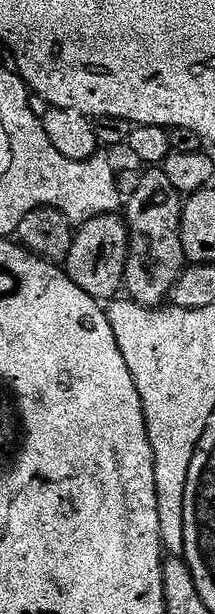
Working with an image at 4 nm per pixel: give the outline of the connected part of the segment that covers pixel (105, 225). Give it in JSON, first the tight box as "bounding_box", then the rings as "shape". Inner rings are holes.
{"bounding_box":[65,215,127,302],"shape":[[[118,215],[98,216],[78,225],[75,241],[65,261],[65,271],[81,290],[85,290],[85,294],[100,302],[110,301],[118,293],[115,291],[123,288],[126,265],[127,225]]]}

